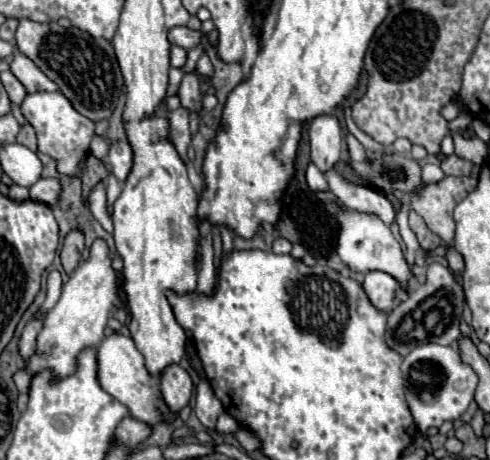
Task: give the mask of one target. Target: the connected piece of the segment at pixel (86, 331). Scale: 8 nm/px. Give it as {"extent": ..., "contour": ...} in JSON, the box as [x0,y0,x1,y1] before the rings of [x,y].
{"extent":[27,238,117,378],"contour":[[[97,238],[89,250],[89,258],[83,260],[67,284],[61,290],[61,298],[55,308],[47,314],[45,326],[37,336],[37,352],[27,362],[27,372],[33,376],[43,368],[51,368],[55,378],[63,378],[75,372],[77,354],[85,348],[95,348],[105,338],[105,326],[111,314],[111,308],[117,300],[117,274],[113,270],[111,250],[103,238]]]}

